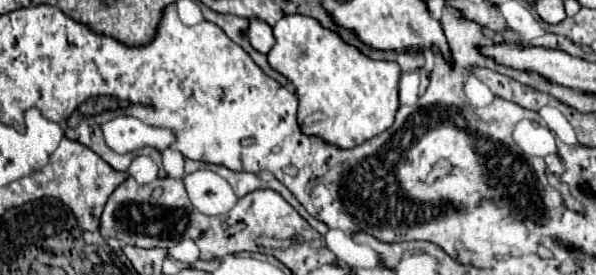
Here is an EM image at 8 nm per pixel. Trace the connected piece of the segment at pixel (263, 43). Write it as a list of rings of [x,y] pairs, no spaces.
[[[252,19],[250,21],[250,29],[248,29],[248,39],[252,43],[252,47],[260,53],[268,53],[274,45],[274,35],[272,35],[272,27],[262,21],[262,19]]]

